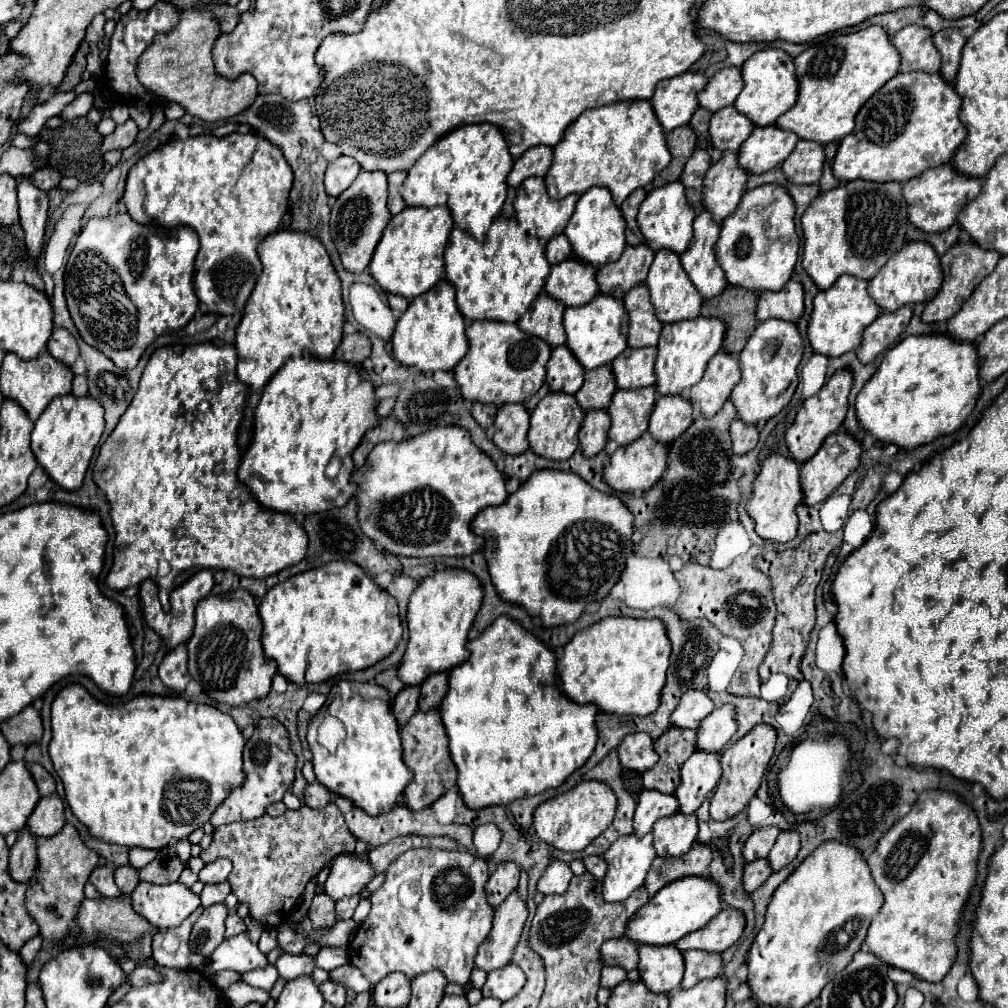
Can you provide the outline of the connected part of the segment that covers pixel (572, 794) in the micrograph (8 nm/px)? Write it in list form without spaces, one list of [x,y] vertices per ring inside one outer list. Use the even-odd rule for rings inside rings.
[[[584,780],[578,786],[570,788],[564,796],[552,798],[540,804],[534,812],[534,828],[540,840],[546,844],[564,850],[578,852],[584,850],[596,836],[600,836],[614,820],[616,814],[616,794],[606,782]]]

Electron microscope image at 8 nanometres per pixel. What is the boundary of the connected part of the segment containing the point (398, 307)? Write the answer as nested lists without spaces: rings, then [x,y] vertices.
[[[388,294],[388,306],[392,310],[394,320],[398,320],[408,310],[408,300],[402,296],[396,296],[396,294]]]

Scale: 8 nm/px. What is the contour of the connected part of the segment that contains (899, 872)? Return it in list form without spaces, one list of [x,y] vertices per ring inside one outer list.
[[[926,790],[918,796],[912,810],[894,824],[878,842],[876,852],[868,858],[868,866],[876,880],[876,886],[884,894],[884,904],[874,916],[866,946],[878,954],[888,966],[912,972],[916,978],[928,982],[942,982],[950,972],[956,956],[956,936],[960,932],[962,910],[976,884],[976,866],[980,856],[982,830],[976,812],[958,794],[948,790]]]

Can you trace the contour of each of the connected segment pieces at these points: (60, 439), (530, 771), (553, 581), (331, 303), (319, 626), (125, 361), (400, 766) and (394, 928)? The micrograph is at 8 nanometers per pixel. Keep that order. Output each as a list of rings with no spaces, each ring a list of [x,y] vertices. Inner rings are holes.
[[[72,394],[54,398],[42,416],[36,420],[32,430],[32,452],[38,464],[54,478],[58,486],[64,490],[78,490],[82,486],[84,474],[90,466],[92,454],[100,436],[104,432],[104,412],[98,400],[84,396],[76,398]]]
[[[500,616],[498,620],[494,620],[494,624],[490,624],[490,628],[486,628],[486,632],[482,632],[476,640],[468,642],[468,650],[470,650],[470,658],[450,670],[450,688],[448,688],[446,700],[442,700],[442,704],[440,704],[442,722],[446,728],[448,740],[450,740],[450,754],[458,768],[458,790],[460,790],[466,806],[478,810],[478,808],[486,808],[486,806],[506,804],[506,802],[512,802],[512,800],[518,800],[524,796],[534,796],[534,794],[540,794],[550,788],[558,788],[594,752],[594,746],[598,742],[598,730],[596,730],[598,706],[596,704],[586,704],[586,706],[574,704],[574,700],[570,700],[556,688],[556,682],[554,682],[556,656],[554,656],[552,648],[546,646],[542,640],[538,640],[534,634],[530,634],[522,624],[516,624],[510,616]]]
[[[538,470],[538,472],[534,472],[534,476],[530,476],[530,480],[526,480],[518,488],[518,492],[510,494],[510,498],[502,506],[484,508],[478,514],[478,518],[474,518],[472,532],[478,534],[478,536],[484,536],[484,534],[494,536],[494,538],[486,538],[484,552],[486,552],[486,562],[488,562],[488,568],[490,568],[490,576],[494,580],[494,586],[498,588],[498,594],[504,600],[514,600],[514,604],[522,604],[526,610],[530,610],[530,616],[538,616],[544,622],[544,626],[558,626],[558,624],[564,624],[564,622],[576,622],[580,618],[580,614],[590,604],[598,602],[598,600],[602,600],[602,598],[606,598],[610,594],[612,586],[620,580],[620,574],[622,574],[622,570],[626,566],[626,558],[634,554],[634,542],[632,542],[634,516],[628,510],[628,506],[618,496],[604,494],[604,492],[592,488],[588,482],[584,482],[578,474],[564,472],[564,470]]]
[[[278,230],[262,240],[258,252],[264,270],[246,304],[242,322],[236,328],[236,342],[234,342],[238,350],[238,370],[236,370],[238,380],[252,388],[264,386],[290,356],[308,352],[318,358],[332,358],[334,350],[338,348],[344,336],[342,334],[344,304],[342,304],[340,280],[324,244],[318,238],[300,230]]]
[[[328,562],[324,566],[296,574],[268,590],[258,610],[264,624],[264,654],[274,658],[278,662],[278,672],[294,684],[324,682],[336,674],[364,670],[386,658],[402,638],[402,624],[394,596],[374,584],[374,580],[354,562]]]
[[[128,214],[86,220],[68,256],[64,272],[64,296],[68,300],[68,310],[86,344],[98,348],[118,368],[130,370],[160,334],[186,326],[198,308],[198,298],[192,288],[198,250],[200,240],[190,226],[144,226],[134,222]]]
[[[340,680],[332,686],[324,710],[318,712],[308,726],[308,744],[314,754],[312,764],[316,778],[330,792],[352,800],[370,816],[386,814],[396,806],[400,794],[412,780],[410,768],[402,760],[402,740],[400,728],[392,714],[390,694],[372,682],[350,682]],[[324,712],[342,720],[346,726],[346,740],[340,744],[336,754],[330,754],[316,742],[316,728],[324,720]]]
[[[418,848],[404,852],[386,870],[386,882],[370,896],[372,910],[354,936],[354,948],[348,948],[350,964],[354,964],[372,986],[394,970],[404,972],[412,980],[414,976],[430,972],[432,968],[442,970],[452,984],[468,984],[478,946],[486,940],[492,930],[494,908],[488,904],[484,892],[488,876],[490,874],[486,860],[466,850]],[[412,890],[416,890],[416,896],[410,896],[408,900],[408,894]]]

